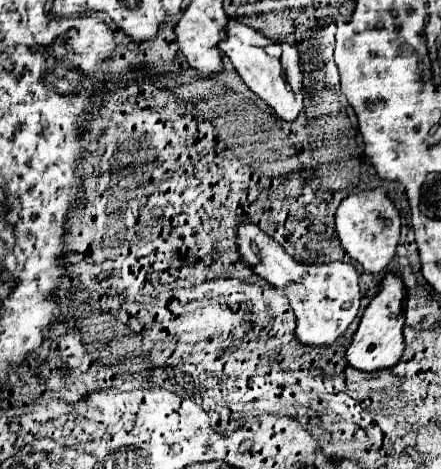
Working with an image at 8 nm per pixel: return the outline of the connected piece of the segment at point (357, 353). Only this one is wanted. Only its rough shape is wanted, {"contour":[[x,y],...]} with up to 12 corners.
{"contour":[[388,272],[346,350],[358,370],[404,352],[406,288]]}

